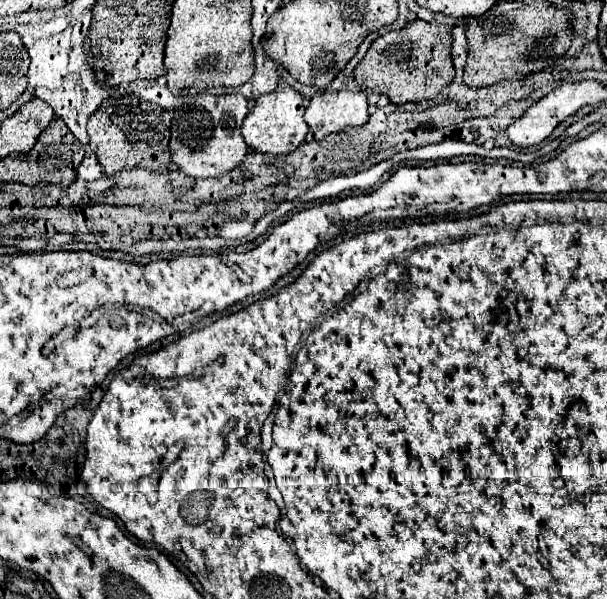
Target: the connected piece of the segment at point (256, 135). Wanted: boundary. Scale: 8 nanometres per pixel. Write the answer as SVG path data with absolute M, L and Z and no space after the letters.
M280 78L278 86L274 92L264 94L256 100L252 112L244 118L242 124L242 138L248 144L250 150L254 152L268 152L268 154L288 154L296 150L306 134L308 134L308 124L304 122L304 98L300 92L296 92L290 84Z

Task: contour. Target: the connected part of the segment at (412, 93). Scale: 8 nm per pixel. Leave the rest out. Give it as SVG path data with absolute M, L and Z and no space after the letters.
M416 18L398 32L386 32L372 42L366 58L356 66L354 78L362 88L386 94L394 104L434 98L454 80L452 28Z

